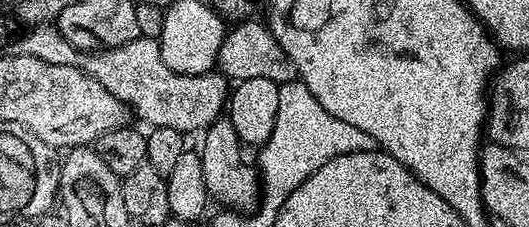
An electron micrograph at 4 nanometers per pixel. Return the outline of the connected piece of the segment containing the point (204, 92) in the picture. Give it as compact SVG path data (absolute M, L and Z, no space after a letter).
M46 22L29 30L21 40L20 51L48 64L81 69L111 90L111 94L115 94L115 98L119 98L126 109L133 111L134 108L138 118L146 120L149 126L179 130L183 134L200 133L214 124L226 111L227 97L231 92L226 77L216 71L188 76L171 70L167 62L163 62L160 43L142 35L118 48L82 52L67 42L56 26Z

